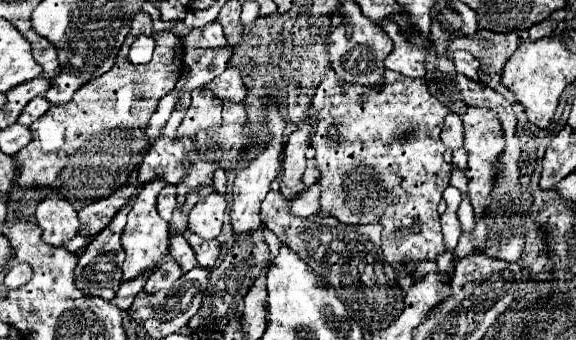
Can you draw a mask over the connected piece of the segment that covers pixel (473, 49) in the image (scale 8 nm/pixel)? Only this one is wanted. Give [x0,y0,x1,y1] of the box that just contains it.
[451,30,524,116]

